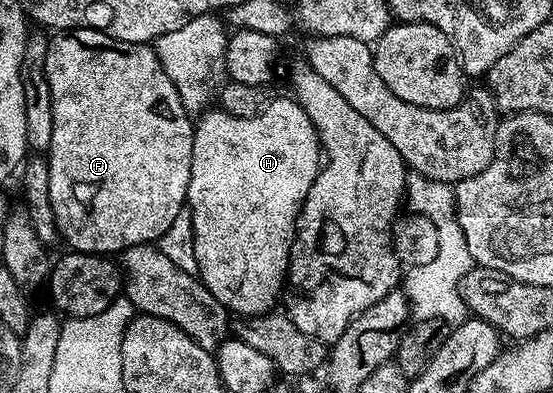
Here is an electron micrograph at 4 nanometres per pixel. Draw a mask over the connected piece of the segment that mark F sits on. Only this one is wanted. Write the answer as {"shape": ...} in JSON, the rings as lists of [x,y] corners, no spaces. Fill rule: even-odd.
{"shape":[[[58,31],[53,36],[50,50],[46,53],[44,76],[48,79],[52,105],[52,143],[48,150],[51,203],[61,240],[63,242],[66,240],[70,244],[67,246],[74,251],[106,251],[102,249],[125,251],[139,243],[157,242],[180,212],[180,207],[187,204],[186,182],[188,170],[192,167],[195,122],[191,120],[192,117],[187,113],[184,103],[178,100],[177,89],[170,81],[169,75],[162,72],[161,61],[155,56],[153,48],[109,39],[82,41],[83,34],[78,31]]]}

